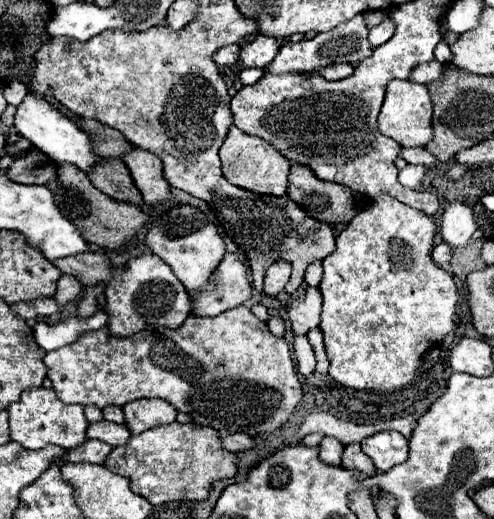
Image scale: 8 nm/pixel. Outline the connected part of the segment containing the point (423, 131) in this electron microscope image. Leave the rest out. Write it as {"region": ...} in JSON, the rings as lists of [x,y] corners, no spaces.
{"region":[[[390,80],[378,114],[378,130],[400,146],[426,146],[432,140],[432,102],[426,86],[410,80]]]}

